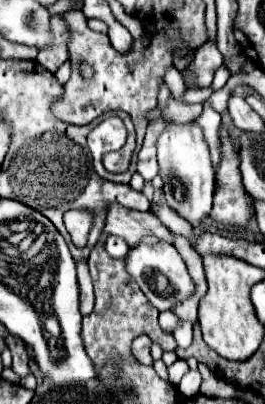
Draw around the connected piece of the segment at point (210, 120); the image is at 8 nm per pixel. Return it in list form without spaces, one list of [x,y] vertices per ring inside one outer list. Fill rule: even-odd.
[[[205,101],[203,105],[203,113],[201,117],[197,119],[197,125],[203,129],[203,135],[205,135],[205,143],[209,145],[209,151],[211,151],[211,163],[213,163],[213,169],[217,171],[219,167],[219,159],[221,159],[221,139],[219,139],[219,127],[221,127],[221,115],[217,111],[211,109],[211,105]]]

